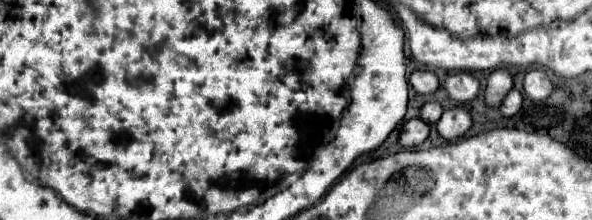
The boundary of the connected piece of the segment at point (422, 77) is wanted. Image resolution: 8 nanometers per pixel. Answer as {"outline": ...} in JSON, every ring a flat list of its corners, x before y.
{"outline":[[415,70,409,76,409,82,411,82,411,86,415,88,417,94,433,94,439,86,437,74,433,70]]}

